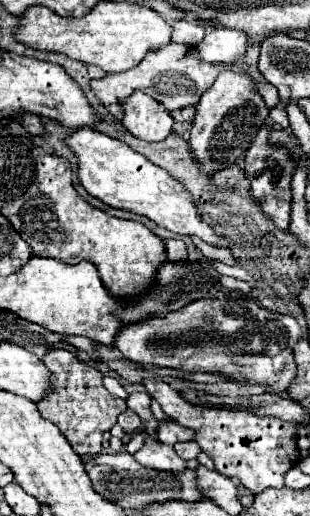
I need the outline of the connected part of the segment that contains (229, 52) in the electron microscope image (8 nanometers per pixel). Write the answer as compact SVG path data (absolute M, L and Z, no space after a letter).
M228 28L206 30L204 40L196 46L200 58L214 64L232 64L236 58L244 56L246 48L248 48L248 36L240 30L228 30Z

